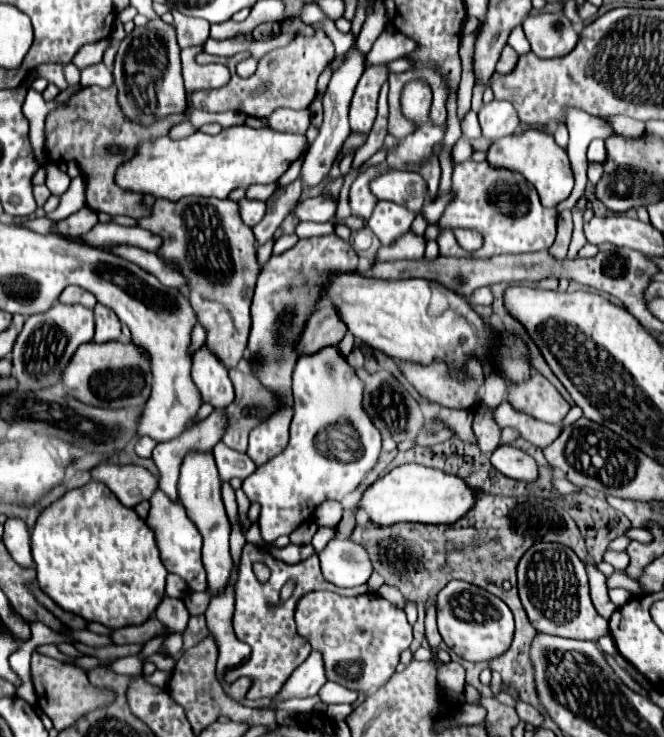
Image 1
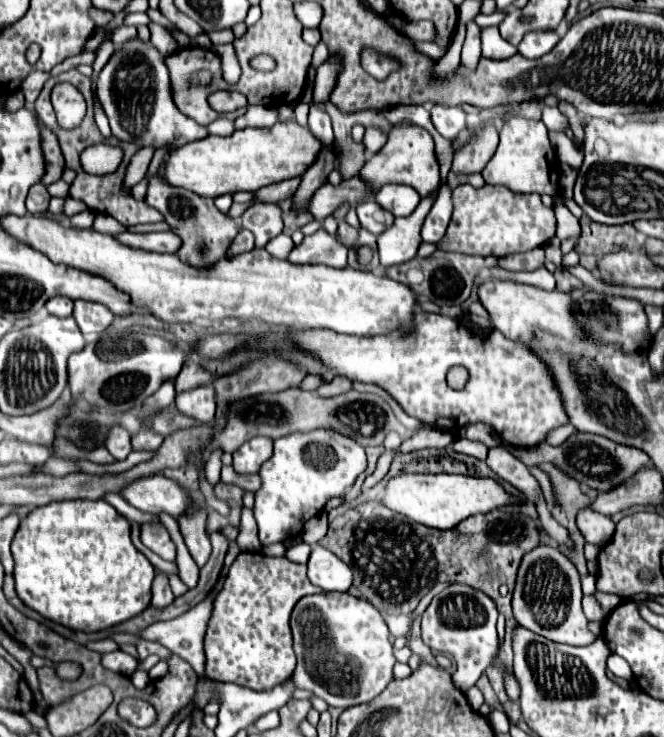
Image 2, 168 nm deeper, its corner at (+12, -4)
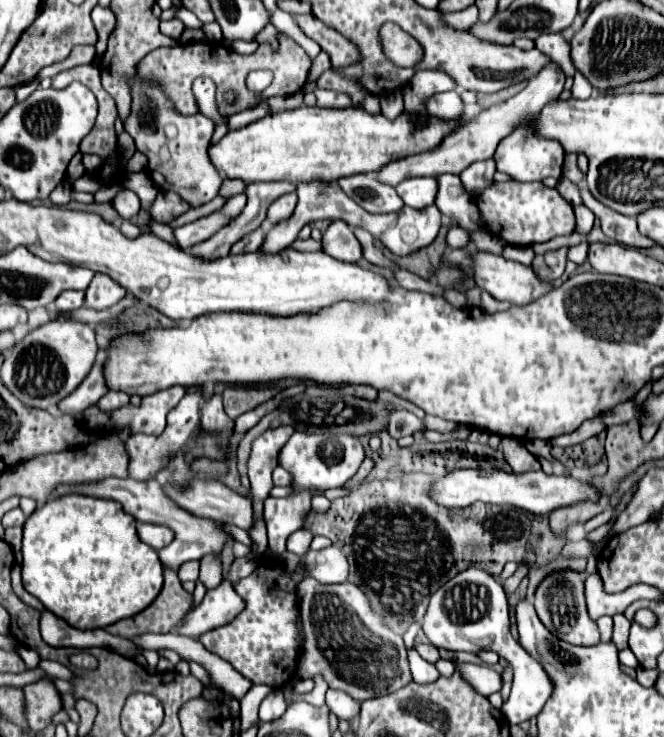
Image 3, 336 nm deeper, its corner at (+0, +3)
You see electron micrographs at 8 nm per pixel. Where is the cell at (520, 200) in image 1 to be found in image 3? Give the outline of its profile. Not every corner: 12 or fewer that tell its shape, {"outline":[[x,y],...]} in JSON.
{"outline":[[492,183],[476,197],[508,245],[574,231],[572,205],[544,183]]}

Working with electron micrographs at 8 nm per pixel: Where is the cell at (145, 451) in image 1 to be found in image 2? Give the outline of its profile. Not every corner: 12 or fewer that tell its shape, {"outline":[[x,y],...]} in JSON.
{"outline":[[112,428],[106,440],[108,452],[124,460],[132,452],[130,434]]}

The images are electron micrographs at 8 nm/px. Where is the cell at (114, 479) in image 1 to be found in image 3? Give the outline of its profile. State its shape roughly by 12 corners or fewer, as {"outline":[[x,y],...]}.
{"outline":[[194,479],[168,497],[196,517],[254,527],[250,497],[220,481]]}

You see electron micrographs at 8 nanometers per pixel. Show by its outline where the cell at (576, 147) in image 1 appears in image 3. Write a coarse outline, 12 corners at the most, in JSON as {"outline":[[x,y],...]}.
{"outline":[[560,33],[536,39],[536,49],[558,63],[566,77],[576,69]]}

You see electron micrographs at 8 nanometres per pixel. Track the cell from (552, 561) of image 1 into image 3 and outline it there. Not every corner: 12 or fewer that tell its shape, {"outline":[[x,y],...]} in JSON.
{"outline":[[546,577],[534,599],[544,627],[570,645],[596,645],[584,579]]}

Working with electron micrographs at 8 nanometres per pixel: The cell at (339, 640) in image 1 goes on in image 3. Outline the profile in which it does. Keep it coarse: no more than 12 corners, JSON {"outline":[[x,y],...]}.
{"outline":[[356,585],[296,595],[302,679],[358,701],[412,683],[402,637]]}

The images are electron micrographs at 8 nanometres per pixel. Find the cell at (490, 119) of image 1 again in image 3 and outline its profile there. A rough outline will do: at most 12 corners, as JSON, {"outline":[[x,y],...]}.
{"outline":[[494,159],[480,161],[460,173],[464,189],[478,197],[496,173]]}

